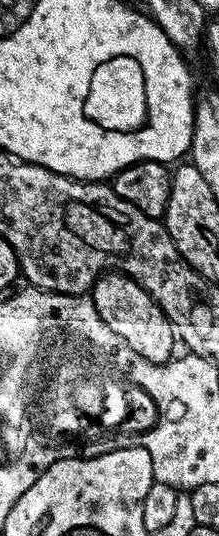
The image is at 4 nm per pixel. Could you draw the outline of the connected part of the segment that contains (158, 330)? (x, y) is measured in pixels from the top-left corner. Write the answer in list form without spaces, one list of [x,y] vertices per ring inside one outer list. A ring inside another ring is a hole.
[[[107,272],[101,275],[92,287],[92,297],[100,320],[116,332],[116,336],[129,345],[133,351],[150,362],[166,363],[175,357],[176,335],[168,316],[148,296],[148,292],[136,280],[121,272]]]

